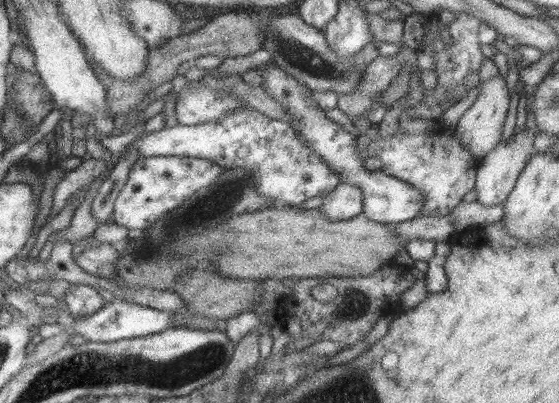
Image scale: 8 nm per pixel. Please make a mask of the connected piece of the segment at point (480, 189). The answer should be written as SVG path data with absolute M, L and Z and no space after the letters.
M525 129L520 130L516 135L512 135L507 143L498 142L484 158L480 165L476 168L474 189L476 198L480 204L484 206L494 206L503 203L507 195L512 191L512 187L522 171L522 167L526 165L526 161L536 154L536 149L532 146L534 133L528 132Z

